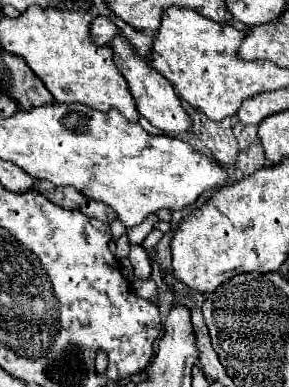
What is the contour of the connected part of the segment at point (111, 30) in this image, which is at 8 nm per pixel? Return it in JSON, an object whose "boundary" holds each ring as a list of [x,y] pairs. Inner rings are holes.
{"boundary":[[[97,16],[91,24],[91,38],[97,42],[97,45],[107,45],[118,34],[120,34],[119,28],[107,16]],[[103,34],[105,34],[105,38],[103,38]]]}

